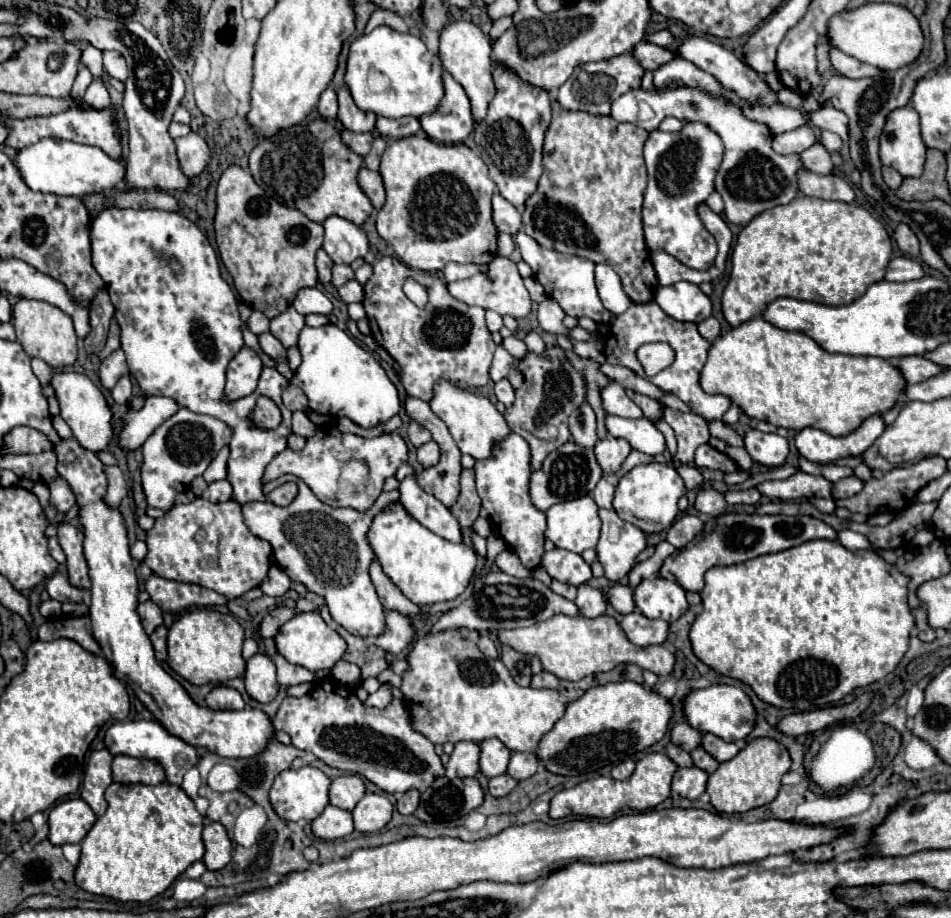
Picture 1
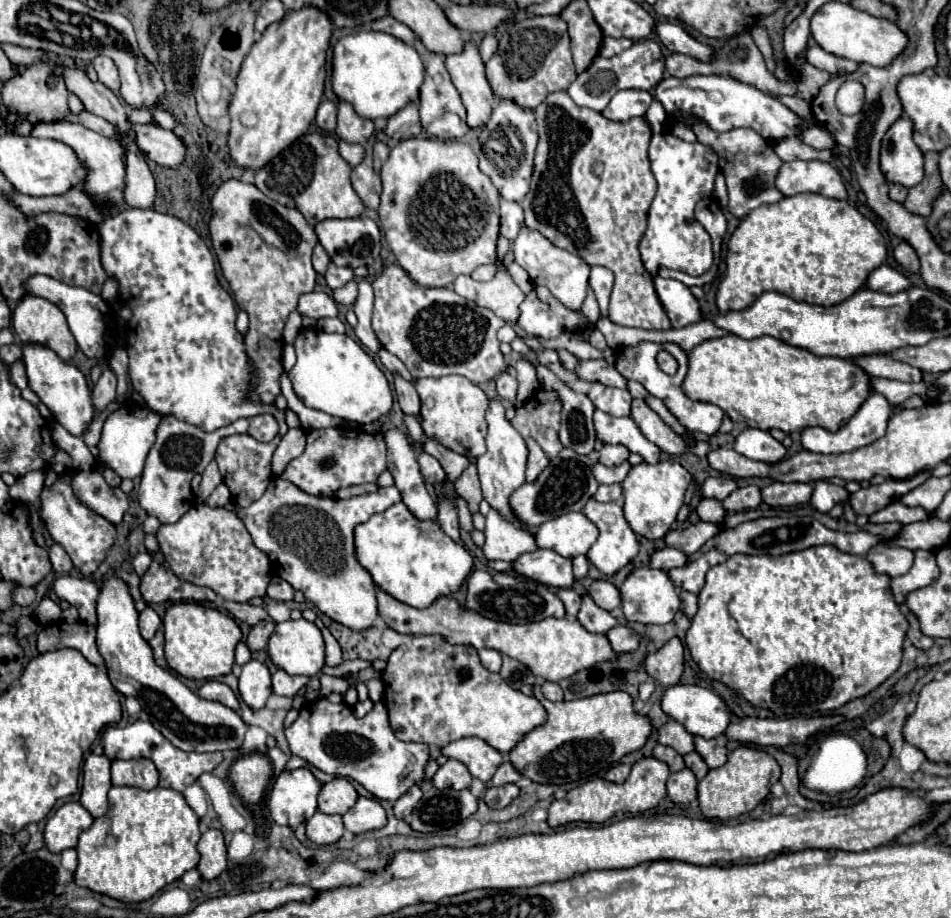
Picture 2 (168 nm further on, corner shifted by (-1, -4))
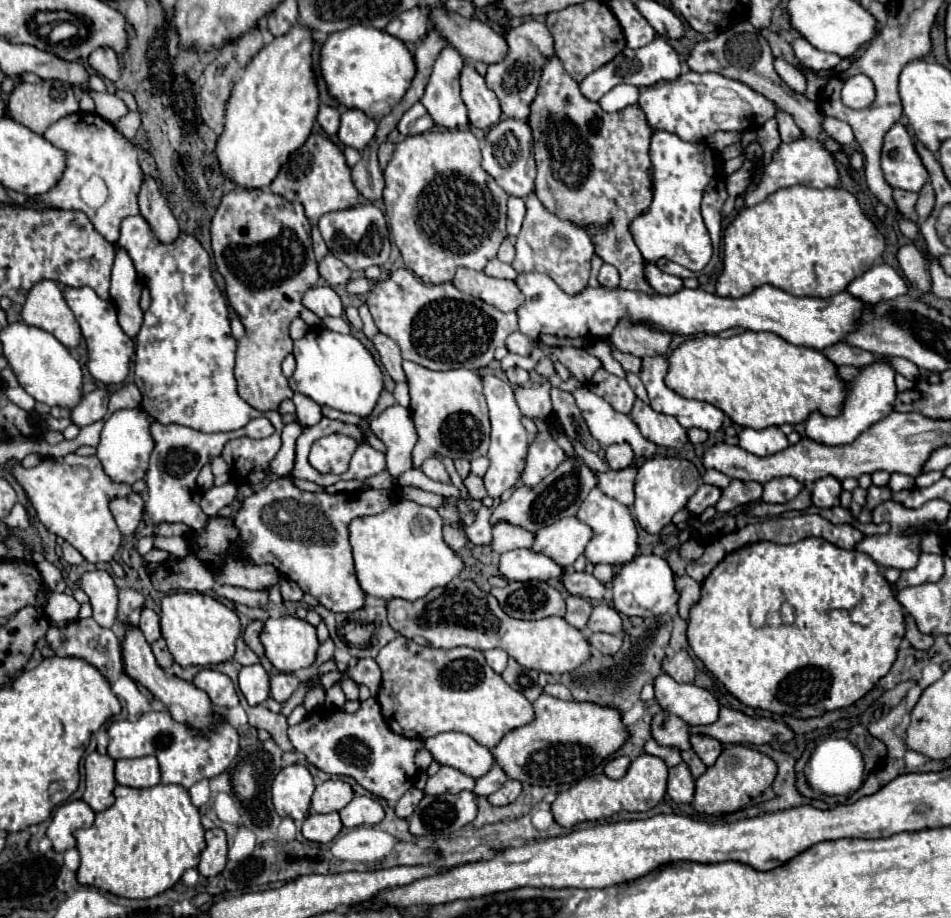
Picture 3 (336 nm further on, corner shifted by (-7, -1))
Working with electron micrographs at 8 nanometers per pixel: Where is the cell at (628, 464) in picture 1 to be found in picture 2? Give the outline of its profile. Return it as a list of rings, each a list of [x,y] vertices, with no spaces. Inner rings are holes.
[[[624,461],[624,463],[618,465],[618,467],[604,467],[604,465],[596,463],[596,465],[594,465],[594,475],[596,475],[596,481],[598,481],[598,483],[608,483],[608,485],[612,485],[612,483],[622,483],[624,477],[628,475],[630,467],[632,467],[632,465],[630,465],[628,461]]]

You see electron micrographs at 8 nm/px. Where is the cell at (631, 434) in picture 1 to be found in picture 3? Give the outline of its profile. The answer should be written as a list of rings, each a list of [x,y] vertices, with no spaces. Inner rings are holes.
[[[580,386],[572,392],[576,406],[582,410],[582,418],[594,434],[594,438],[602,446],[628,442],[638,458],[650,458],[656,450],[652,442],[648,442],[638,426],[630,420],[630,416],[616,412],[604,398],[598,398],[588,386]]]

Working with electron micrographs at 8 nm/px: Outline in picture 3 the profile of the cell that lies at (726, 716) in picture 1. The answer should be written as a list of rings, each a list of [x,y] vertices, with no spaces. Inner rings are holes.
[[[660,674],[654,680],[654,692],[658,704],[690,726],[704,726],[718,720],[716,698],[696,684],[678,684],[672,676]]]

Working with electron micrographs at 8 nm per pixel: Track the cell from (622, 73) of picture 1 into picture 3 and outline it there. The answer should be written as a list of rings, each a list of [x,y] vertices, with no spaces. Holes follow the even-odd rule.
[[[656,38],[654,42],[650,42],[648,46],[642,46],[638,50],[632,48],[624,48],[622,54],[618,54],[614,60],[610,60],[608,64],[604,64],[602,68],[594,70],[590,76],[586,76],[580,82],[580,90],[588,100],[598,102],[608,90],[612,90],[618,84],[632,84],[632,86],[652,86],[660,80],[674,80],[680,76],[680,58],[674,52],[674,48],[664,40],[664,38]]]

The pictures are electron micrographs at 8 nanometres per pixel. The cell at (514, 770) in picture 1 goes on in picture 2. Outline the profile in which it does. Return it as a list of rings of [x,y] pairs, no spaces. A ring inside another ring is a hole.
[[[504,761],[500,765],[500,769],[494,773],[494,777],[490,779],[490,785],[508,785],[508,783],[516,783],[522,779],[522,773],[512,765],[512,761]]]

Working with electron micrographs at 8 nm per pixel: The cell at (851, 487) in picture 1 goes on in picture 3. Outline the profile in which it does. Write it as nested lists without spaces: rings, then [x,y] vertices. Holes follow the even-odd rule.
[[[826,476],[812,484],[812,504],[818,508],[832,508],[840,504],[840,480]]]

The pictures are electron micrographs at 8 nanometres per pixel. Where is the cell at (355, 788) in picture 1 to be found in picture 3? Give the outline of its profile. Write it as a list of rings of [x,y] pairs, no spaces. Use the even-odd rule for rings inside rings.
[[[326,780],[312,794],[312,810],[318,814],[338,812],[354,798],[352,788],[344,780]]]

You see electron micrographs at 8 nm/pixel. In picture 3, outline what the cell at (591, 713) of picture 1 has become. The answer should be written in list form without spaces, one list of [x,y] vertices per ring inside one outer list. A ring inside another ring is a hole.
[[[542,694],[532,708],[534,720],[506,732],[498,746],[494,746],[496,764],[512,780],[536,786],[576,784],[590,776],[606,756],[614,754],[628,740],[620,712],[614,708],[602,708],[590,702],[564,702],[546,694]]]

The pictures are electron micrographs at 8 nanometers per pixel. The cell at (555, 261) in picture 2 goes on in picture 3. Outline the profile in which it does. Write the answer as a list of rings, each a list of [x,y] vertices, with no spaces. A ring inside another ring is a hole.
[[[530,192],[526,198],[526,218],[516,238],[516,258],[512,268],[516,272],[544,272],[548,274],[566,294],[578,294],[586,288],[590,278],[590,258],[594,254],[594,242],[586,228],[580,228],[568,220],[560,220],[550,214],[538,196]]]

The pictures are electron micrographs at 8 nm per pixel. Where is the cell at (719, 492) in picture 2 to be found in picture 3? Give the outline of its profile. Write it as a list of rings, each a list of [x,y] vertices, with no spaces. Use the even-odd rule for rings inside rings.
[[[700,484],[700,488],[696,490],[696,494],[688,500],[686,508],[692,516],[700,516],[708,506],[716,506],[716,502],[720,500],[722,490],[708,486],[708,484]]]

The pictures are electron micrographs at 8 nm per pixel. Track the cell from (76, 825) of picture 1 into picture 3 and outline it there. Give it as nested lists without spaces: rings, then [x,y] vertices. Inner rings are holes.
[[[82,800],[64,802],[54,812],[46,836],[52,840],[56,852],[66,852],[76,846],[74,830],[90,828],[92,822],[94,822],[94,812],[90,810],[90,806],[86,806],[86,802]]]

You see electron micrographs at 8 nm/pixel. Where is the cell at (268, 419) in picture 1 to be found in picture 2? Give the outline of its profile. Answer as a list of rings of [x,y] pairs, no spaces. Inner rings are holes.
[[[264,413],[264,415],[254,415],[248,419],[236,419],[234,423],[226,425],[226,427],[206,433],[200,427],[180,421],[172,415],[162,417],[162,423],[158,425],[158,431],[156,431],[156,443],[152,445],[152,449],[146,457],[146,465],[144,465],[144,473],[142,473],[142,481],[140,481],[140,489],[138,489],[138,499],[140,499],[142,509],[148,515],[158,517],[160,523],[176,523],[194,505],[194,501],[192,501],[194,495],[190,489],[192,477],[196,473],[202,473],[206,469],[206,465],[214,459],[218,443],[224,437],[234,435],[234,433],[248,433],[256,441],[272,441],[278,433],[278,423],[272,415]]]

